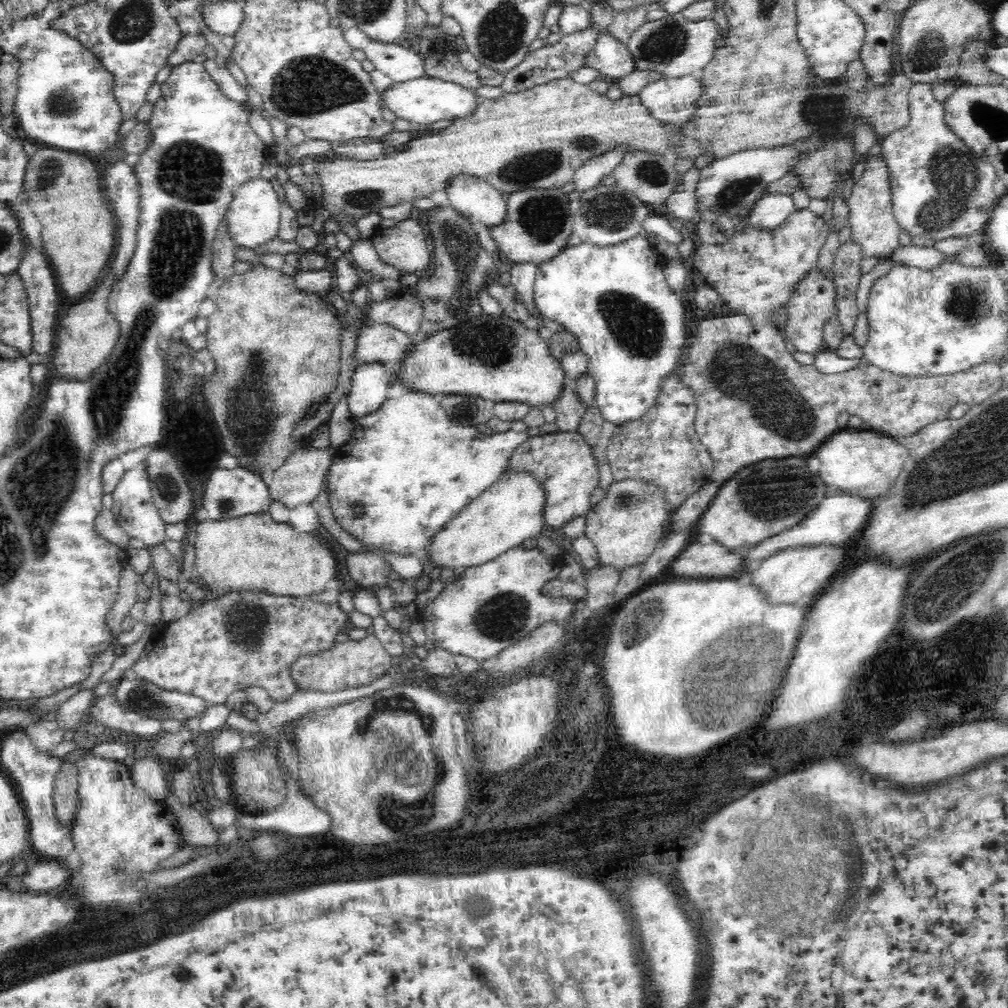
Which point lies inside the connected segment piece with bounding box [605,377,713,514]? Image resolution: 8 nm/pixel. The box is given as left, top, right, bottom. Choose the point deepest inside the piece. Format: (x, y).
(662, 447)

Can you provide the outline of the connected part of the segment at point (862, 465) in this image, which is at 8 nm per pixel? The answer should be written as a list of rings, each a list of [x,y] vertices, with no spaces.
[[[861,428],[836,430],[815,450],[821,462],[818,475],[831,489],[860,495],[860,498],[878,501],[883,497],[901,473],[909,457],[908,449],[891,436]]]

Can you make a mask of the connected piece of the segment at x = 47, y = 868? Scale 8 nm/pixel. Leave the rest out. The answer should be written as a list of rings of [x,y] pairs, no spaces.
[[[53,859],[51,862],[40,862],[30,866],[22,874],[22,882],[28,891],[47,892],[68,881],[71,872],[64,861]]]

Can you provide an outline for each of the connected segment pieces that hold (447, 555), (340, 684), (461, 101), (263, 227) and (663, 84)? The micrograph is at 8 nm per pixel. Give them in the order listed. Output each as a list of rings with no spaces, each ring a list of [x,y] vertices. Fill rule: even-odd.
[[[504,470],[500,478],[489,486],[480,496],[469,502],[456,516],[440,529],[431,541],[423,548],[424,554],[428,554],[428,560],[433,568],[470,568],[474,565],[482,565],[506,550],[520,546],[528,538],[538,537],[546,531],[544,521],[545,488],[543,483],[531,474],[531,470]]]
[[[368,635],[362,640],[350,640],[336,643],[326,652],[309,654],[300,657],[291,666],[291,677],[295,679],[297,690],[319,690],[320,692],[336,692],[346,688],[368,686],[393,671],[390,655],[380,640],[373,635]]]
[[[415,78],[408,82],[396,83],[396,86],[388,87],[382,93],[382,107],[384,110],[390,110],[398,118],[404,118],[416,127],[420,124],[432,124],[438,120],[452,120],[452,118],[459,118],[462,116],[471,115],[478,109],[478,102],[476,102],[476,95],[474,89],[460,86],[456,82],[446,82],[444,79]]]
[[[260,175],[242,182],[234,190],[234,198],[227,209],[225,218],[228,234],[236,246],[242,249],[255,249],[261,244],[268,243],[276,238],[278,228],[280,228],[280,202],[278,195],[272,187],[270,180],[264,179]]]
[[[699,73],[678,76],[678,78],[656,79],[639,92],[639,100],[660,123],[679,131],[693,117],[694,111],[697,109],[695,104],[702,94],[703,84],[697,75]]]

